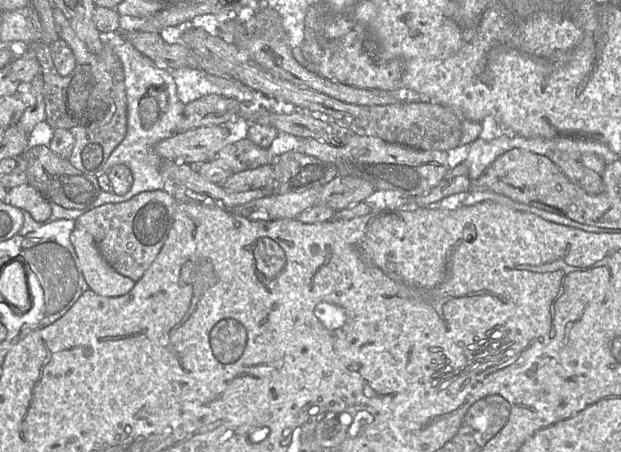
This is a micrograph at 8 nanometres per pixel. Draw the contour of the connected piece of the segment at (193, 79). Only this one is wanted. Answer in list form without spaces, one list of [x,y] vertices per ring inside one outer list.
[[[180,68],[170,71],[175,82],[178,99],[186,106],[207,95],[217,95],[239,102],[251,101],[269,112],[290,112],[293,107],[273,97],[252,90],[232,78],[207,74],[199,69]]]

